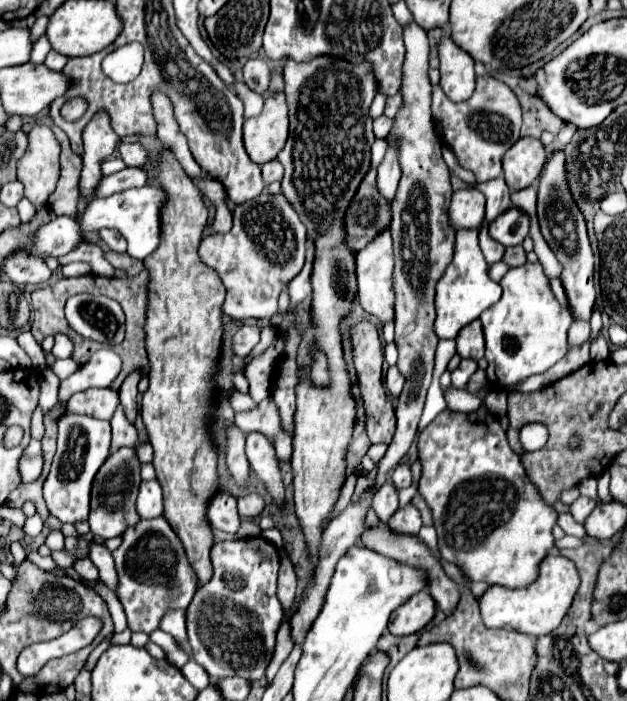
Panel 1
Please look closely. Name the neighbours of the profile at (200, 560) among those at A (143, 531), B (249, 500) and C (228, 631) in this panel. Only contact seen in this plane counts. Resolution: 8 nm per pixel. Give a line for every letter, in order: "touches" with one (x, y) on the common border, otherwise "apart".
A: touches (183, 547)
B: apart
C: touches (211, 566)

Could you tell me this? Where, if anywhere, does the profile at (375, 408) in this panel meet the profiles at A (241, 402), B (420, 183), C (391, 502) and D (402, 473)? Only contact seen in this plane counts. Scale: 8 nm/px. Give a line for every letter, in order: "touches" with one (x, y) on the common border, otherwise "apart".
A: apart
B: touches (395, 424)
C: apart
D: apart

